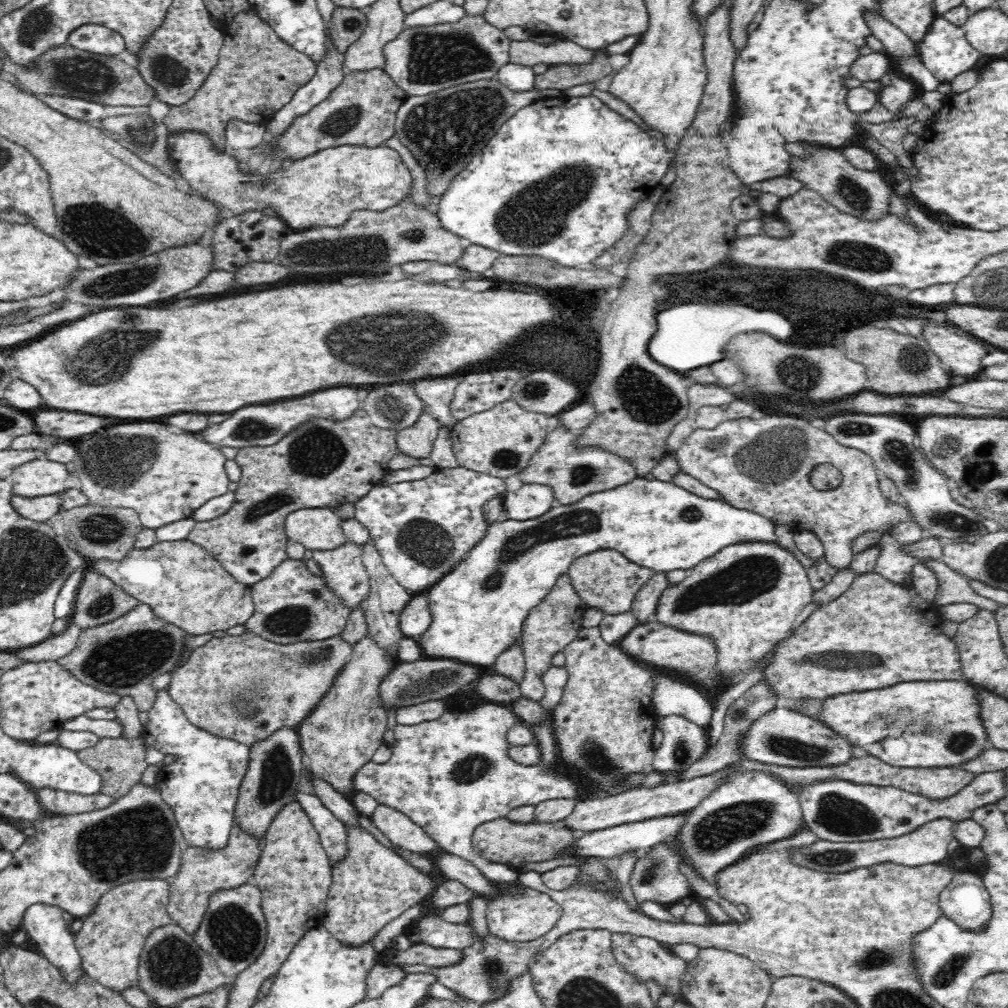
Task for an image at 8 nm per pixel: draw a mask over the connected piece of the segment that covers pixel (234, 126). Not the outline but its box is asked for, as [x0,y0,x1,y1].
[226,119,267,152]

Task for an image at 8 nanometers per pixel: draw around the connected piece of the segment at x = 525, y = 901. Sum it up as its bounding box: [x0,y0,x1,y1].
[486,887,563,943]

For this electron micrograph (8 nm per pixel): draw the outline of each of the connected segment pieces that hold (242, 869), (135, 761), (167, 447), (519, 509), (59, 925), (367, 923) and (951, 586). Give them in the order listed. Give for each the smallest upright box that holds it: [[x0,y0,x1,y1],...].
[[167,824,262,935],[77,735,148,799],[74,422,231,529],[504,483,558,520],[21,904,87,986],[322,827,445,946],[919,558,1002,613]]

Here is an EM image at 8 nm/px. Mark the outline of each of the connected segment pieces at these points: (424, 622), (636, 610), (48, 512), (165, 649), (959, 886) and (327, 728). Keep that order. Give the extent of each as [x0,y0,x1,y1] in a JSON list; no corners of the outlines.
[[399,594,432,641],[631,573,669,625],[12,494,62,522],[57,603,189,711],[939,872,993,933],[296,636,397,798]]

